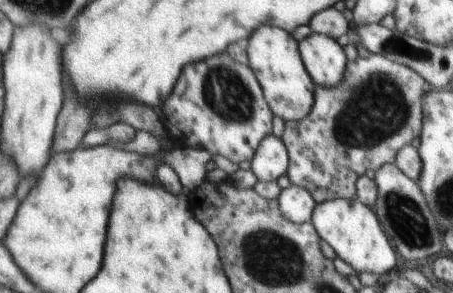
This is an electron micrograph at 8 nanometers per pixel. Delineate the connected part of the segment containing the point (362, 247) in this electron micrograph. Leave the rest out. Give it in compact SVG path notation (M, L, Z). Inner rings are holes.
M356 197L333 198L315 204L312 222L319 237L333 249L337 258L349 264L357 274L366 271L379 276L393 269L397 259L375 216Z

